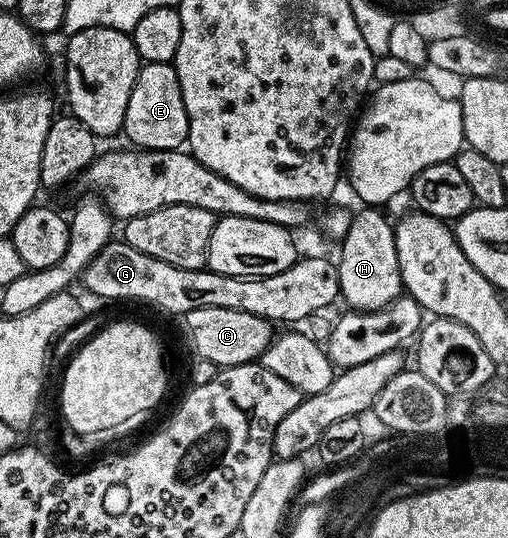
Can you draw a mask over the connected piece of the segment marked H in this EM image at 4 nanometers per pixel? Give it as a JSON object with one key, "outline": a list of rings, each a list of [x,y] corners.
{"outline":[[[364,206],[353,213],[346,235],[341,239],[341,259],[338,263],[341,297],[348,308],[356,312],[373,312],[385,308],[402,296],[402,283],[397,259],[394,224],[374,206]]]}

